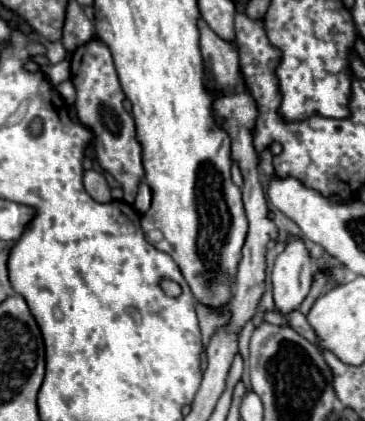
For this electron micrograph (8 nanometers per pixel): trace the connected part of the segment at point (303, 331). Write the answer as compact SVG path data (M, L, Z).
M293 311L291 315L287 315L287 319L289 319L291 327L293 327L299 335L303 335L303 337L305 337L307 341L311 341L311 343L317 343L317 335L315 335L313 327L309 325L307 317L305 317L301 311Z

